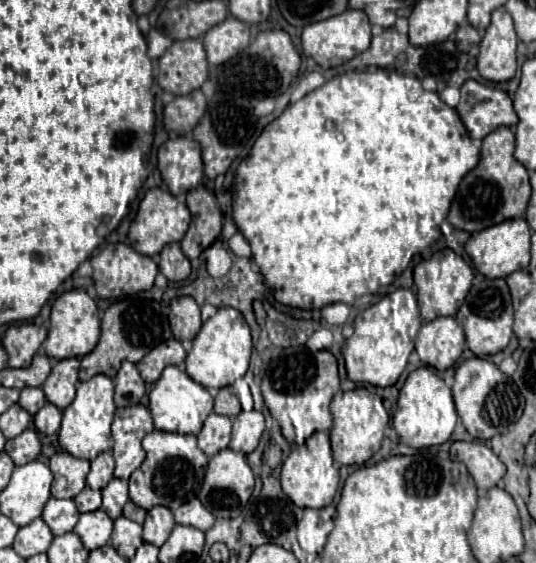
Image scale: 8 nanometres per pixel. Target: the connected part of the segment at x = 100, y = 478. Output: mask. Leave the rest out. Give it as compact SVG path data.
M111 452L99 454L95 460L91 460L91 470L87 474L87 486L91 490L103 490L113 478L113 468L115 468L115 462L113 462Z

